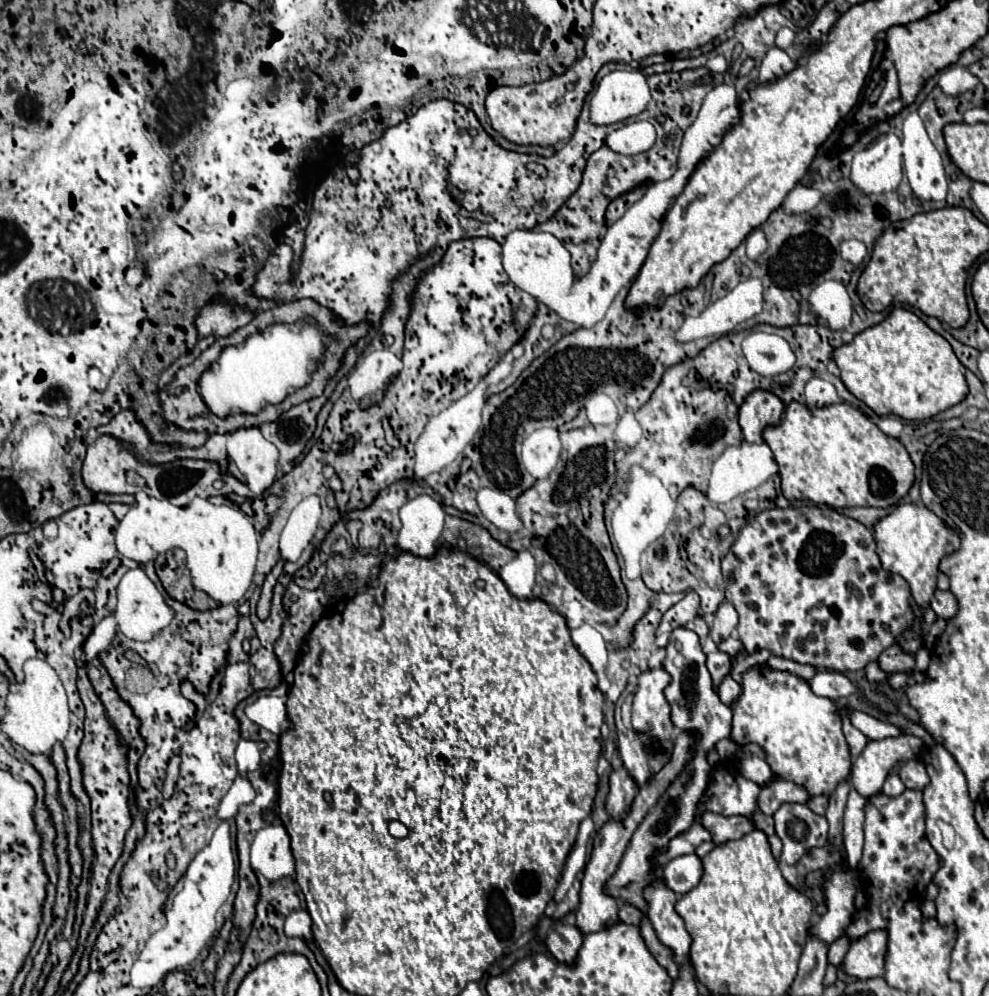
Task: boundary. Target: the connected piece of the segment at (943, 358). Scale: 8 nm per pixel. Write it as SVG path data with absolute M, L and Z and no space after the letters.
M903 307L893 309L893 313L883 323L855 335L851 345L841 345L835 349L833 359L841 369L841 381L845 387L877 415L897 415L907 421L921 421L961 403L969 393L961 363L955 357L951 345L933 329L929 329L915 313Z

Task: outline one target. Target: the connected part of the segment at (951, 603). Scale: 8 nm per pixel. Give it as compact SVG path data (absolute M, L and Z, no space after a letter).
M937 591L931 599L931 609L939 619L951 619L957 613L957 599L951 591Z

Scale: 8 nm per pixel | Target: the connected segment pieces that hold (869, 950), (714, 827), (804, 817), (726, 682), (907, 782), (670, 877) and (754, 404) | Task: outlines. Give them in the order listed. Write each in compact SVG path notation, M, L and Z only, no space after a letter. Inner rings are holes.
M877 929L855 941L845 959L843 969L859 979L881 977L885 973L885 949L887 949L887 933L885 929Z
M703 813L703 827L707 827L713 835L713 843L725 843L729 839L741 839L749 831L755 829L749 817L723 817L717 813Z
M783 803L773 819L775 831L783 841L781 863L797 865L811 849L827 843L827 819L823 815L815 815L807 805Z
M727 675L719 685L719 699L725 705L731 705L735 699L739 699L739 695L741 695L741 683L737 683L731 675Z
M917 759L905 761L899 769L899 777L907 789L925 789L925 785L929 783L929 775L927 775L923 763Z
M695 853L675 857L663 867L663 879L667 887L679 895L691 891L699 883L701 875L703 875L703 865Z
M753 391L739 407L739 425L743 439L749 443L763 441L763 429L777 425L783 403L769 391Z

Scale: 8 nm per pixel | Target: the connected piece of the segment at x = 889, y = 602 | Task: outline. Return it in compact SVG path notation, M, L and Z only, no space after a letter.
M803 505L805 507L805 517L801 513L801 509L795 507L787 507L787 509L767 509L761 511L759 515L755 515L755 519L751 519L741 531L739 537L735 539L735 543L731 545L729 553L725 555L725 559L721 561L723 567L723 579L727 585L727 597L731 601L731 605L735 607L735 611L739 613L739 639L745 645L747 653L753 653L755 649L767 649L771 655L783 657L783 659L791 659L803 665L813 665L815 669L831 669L831 671L857 671L863 669L867 663L875 661L887 647L895 645L897 639L913 629L915 619L923 619L923 611L921 607L913 601L911 591L909 591L909 583L901 577L895 575L887 569L881 567L881 561L875 553L875 537L873 531L869 527L865 527L863 523L835 511L835 509L821 509L817 505Z

